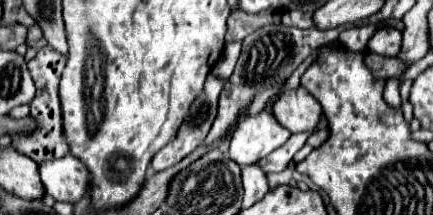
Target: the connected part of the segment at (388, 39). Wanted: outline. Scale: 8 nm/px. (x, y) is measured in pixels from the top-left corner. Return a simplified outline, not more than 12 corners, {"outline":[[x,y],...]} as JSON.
{"outline":[[377,30],[369,50],[381,56],[397,56],[401,32]]}

